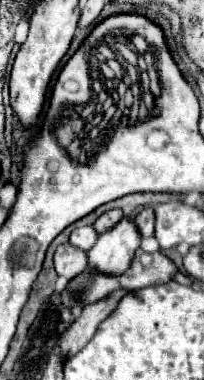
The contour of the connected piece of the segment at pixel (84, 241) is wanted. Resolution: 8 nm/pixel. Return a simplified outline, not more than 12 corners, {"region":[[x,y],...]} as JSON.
{"region":[[92,226],[72,230],[70,244],[90,250],[98,238]]}

